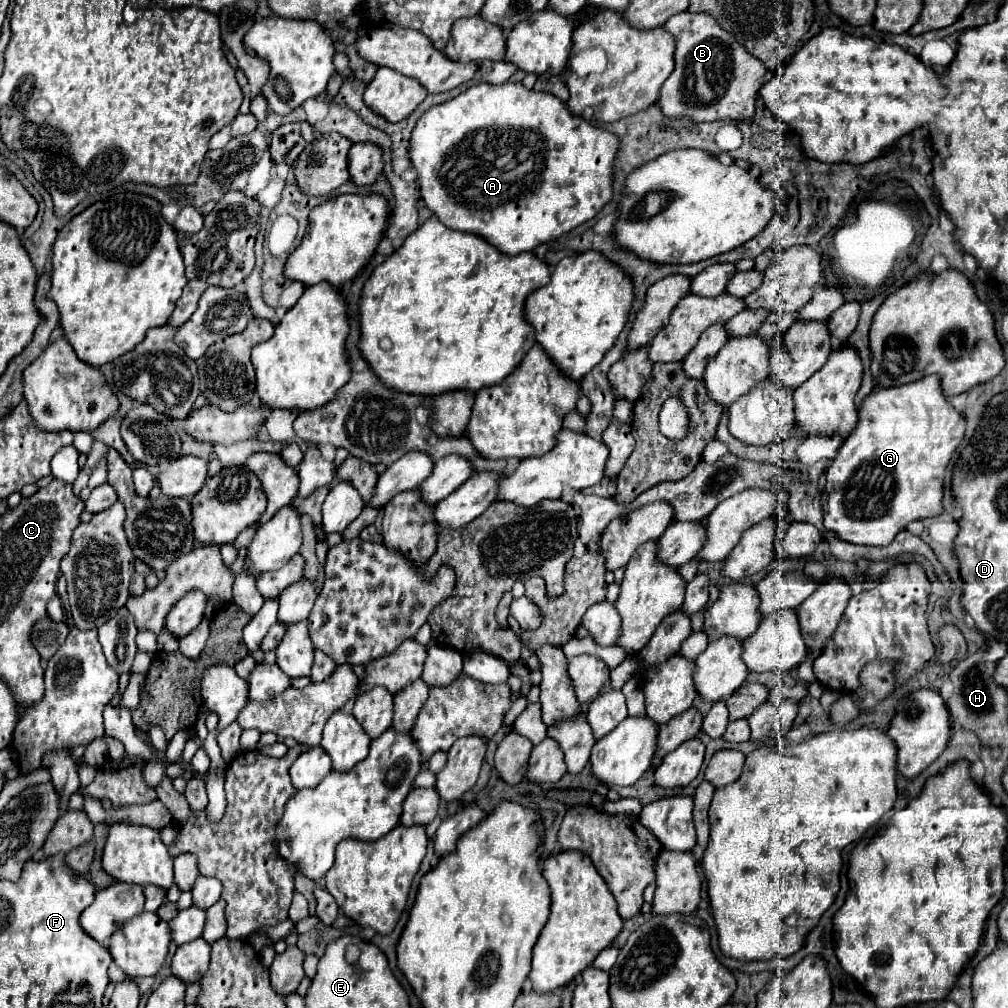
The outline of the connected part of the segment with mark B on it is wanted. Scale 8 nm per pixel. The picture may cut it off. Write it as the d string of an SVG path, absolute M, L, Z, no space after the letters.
M678 13L666 21L664 29L676 39L676 67L664 81L658 97L658 107L666 117L690 117L700 121L750 121L762 77L766 73L760 59L754 59L746 49L724 33L708 13Z

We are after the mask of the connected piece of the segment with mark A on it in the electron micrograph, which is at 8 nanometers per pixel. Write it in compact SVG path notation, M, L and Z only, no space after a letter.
M476 83L472 85L468 91L460 93L458 97L444 101L440 105L430 107L416 123L416 127L412 129L410 135L410 145L408 145L408 155L412 161L412 169L416 169L418 173L418 189L420 189L420 197L424 201L424 205L448 227L454 231L464 231L464 233L474 233L482 239L486 239L490 245L494 245L496 249L500 249L500 253L506 255L518 255L524 251L532 251L534 247L556 239L568 231L572 231L574 227L586 223L588 219L592 219L610 199L612 199L612 157L616 155L620 141L616 141L616 137L604 129L596 129L592 125L588 125L584 119L574 117L570 113L570 109L566 109L566 105L556 99L550 93L542 93L542 91L528 91L522 83L504 83L504 85L484 85L484 83Z

